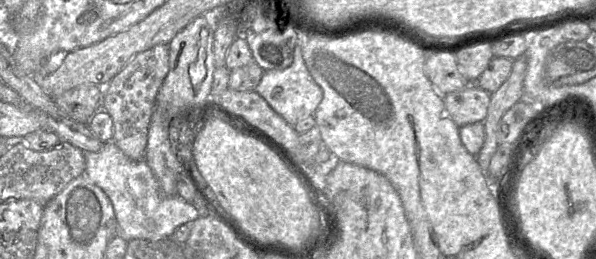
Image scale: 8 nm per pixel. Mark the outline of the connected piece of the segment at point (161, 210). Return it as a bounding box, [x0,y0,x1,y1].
[84,141,200,242]

